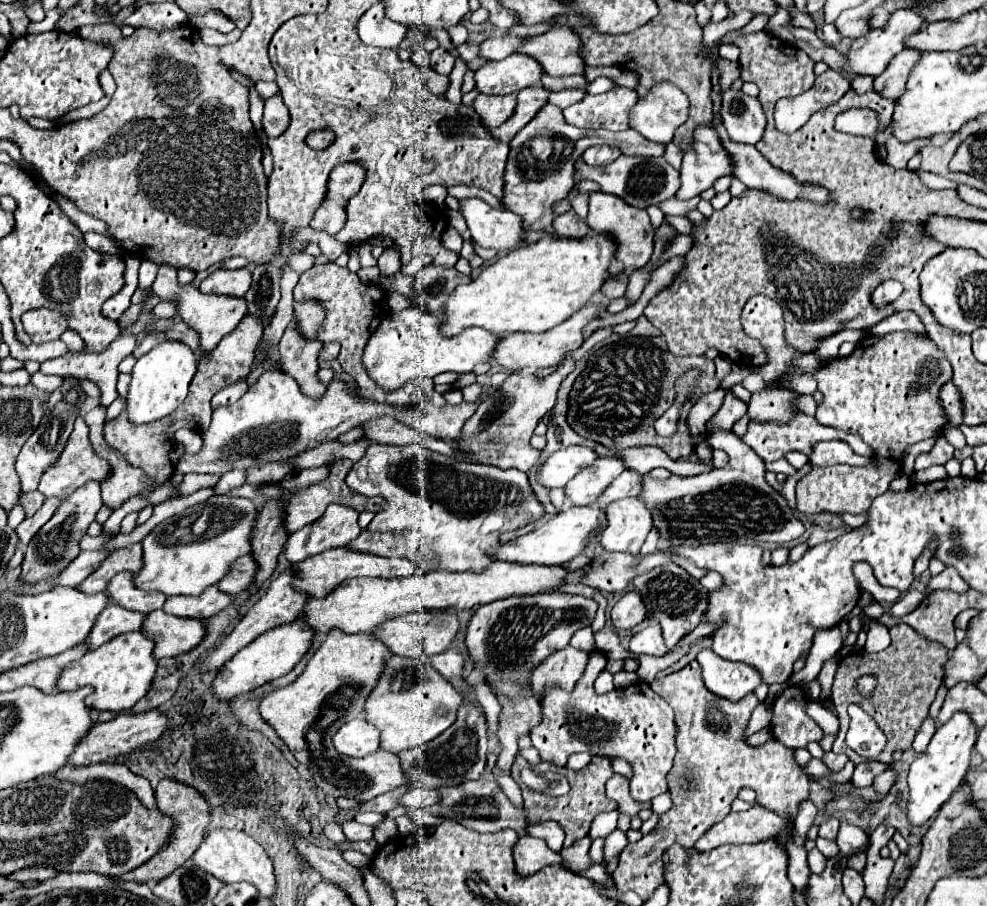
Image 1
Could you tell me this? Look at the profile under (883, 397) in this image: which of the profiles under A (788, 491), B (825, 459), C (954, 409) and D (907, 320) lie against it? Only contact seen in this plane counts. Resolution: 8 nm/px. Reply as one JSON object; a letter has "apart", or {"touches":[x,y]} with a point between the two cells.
{"A":{"touches":[795,488]},"B":{"touches":[843,463]},"C":{"touches":[941,403]},"D":{"touches":[893,331]}}

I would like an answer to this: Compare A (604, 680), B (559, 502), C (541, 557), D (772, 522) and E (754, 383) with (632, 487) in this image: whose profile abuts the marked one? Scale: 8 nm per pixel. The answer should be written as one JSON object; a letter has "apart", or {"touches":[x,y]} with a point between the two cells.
{"A":"apart","B":"apart","C":{"touches":[600,510]},"D":{"touches":[639,485]},"E":"apart"}

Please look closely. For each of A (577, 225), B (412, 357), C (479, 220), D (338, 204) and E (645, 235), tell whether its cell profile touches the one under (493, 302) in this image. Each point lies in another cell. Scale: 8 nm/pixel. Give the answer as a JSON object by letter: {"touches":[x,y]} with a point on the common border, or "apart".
{"A":{"touches":[572,238]},"B":{"touches":[464,329]},"C":{"touches":[512,249]},"D":"apart","E":{"touches":[608,237]}}

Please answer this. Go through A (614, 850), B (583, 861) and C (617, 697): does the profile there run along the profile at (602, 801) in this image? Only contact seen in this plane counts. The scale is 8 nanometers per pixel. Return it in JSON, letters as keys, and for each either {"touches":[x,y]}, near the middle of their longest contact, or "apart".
{"A":"apart","B":{"touches":[575,841]},"C":{"touches":[603,755]}}

